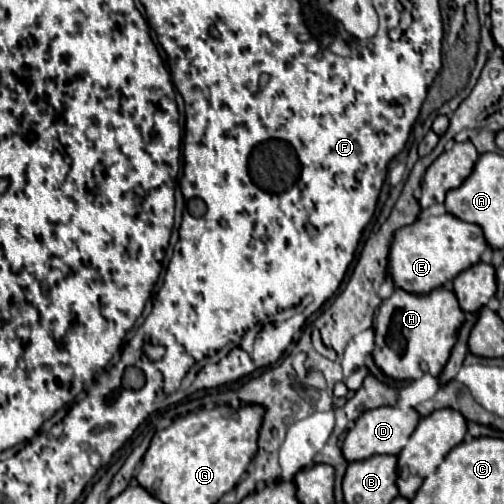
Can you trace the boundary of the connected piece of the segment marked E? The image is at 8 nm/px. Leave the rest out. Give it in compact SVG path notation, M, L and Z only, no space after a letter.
M434 204L422 210L413 224L393 232L387 272L395 288L409 294L429 294L479 262L483 250L487 248L481 228L445 213L448 212L444 204Z

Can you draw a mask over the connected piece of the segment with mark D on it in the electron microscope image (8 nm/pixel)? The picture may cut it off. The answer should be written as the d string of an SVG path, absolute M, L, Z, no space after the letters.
M381 406L381 408L375 408L375 410L367 410L357 418L353 428L347 432L343 446L341 446L343 456L345 456L347 462L365 460L365 458L371 458L373 454L393 454L393 456L397 456L403 450L403 446L407 444L413 430L417 428L417 422L419 422L419 414L413 408Z

